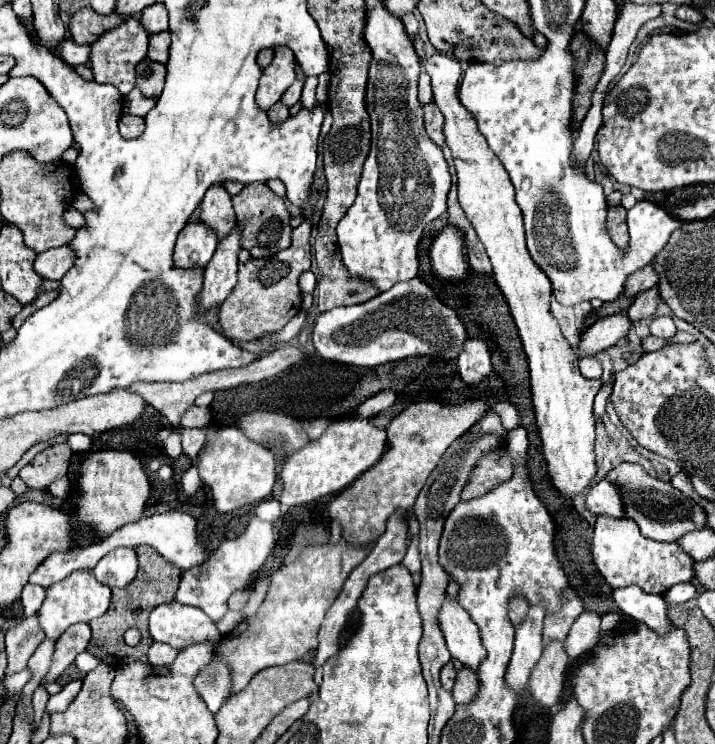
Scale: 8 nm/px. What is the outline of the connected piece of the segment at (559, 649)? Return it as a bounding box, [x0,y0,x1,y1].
[528,640,568,708]

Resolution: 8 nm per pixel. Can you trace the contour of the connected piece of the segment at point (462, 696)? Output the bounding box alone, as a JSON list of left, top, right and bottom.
[452,666,478,704]

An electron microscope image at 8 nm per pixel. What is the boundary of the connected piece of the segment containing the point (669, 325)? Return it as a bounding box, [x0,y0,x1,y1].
[650,316,676,338]

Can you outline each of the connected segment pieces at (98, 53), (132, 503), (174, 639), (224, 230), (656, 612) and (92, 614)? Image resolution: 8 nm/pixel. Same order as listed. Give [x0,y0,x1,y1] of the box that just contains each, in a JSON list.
[[90,18,148,96],[78,450,150,538],[150,600,220,650],[198,186,236,240],[612,586,672,634],[38,570,110,640]]

